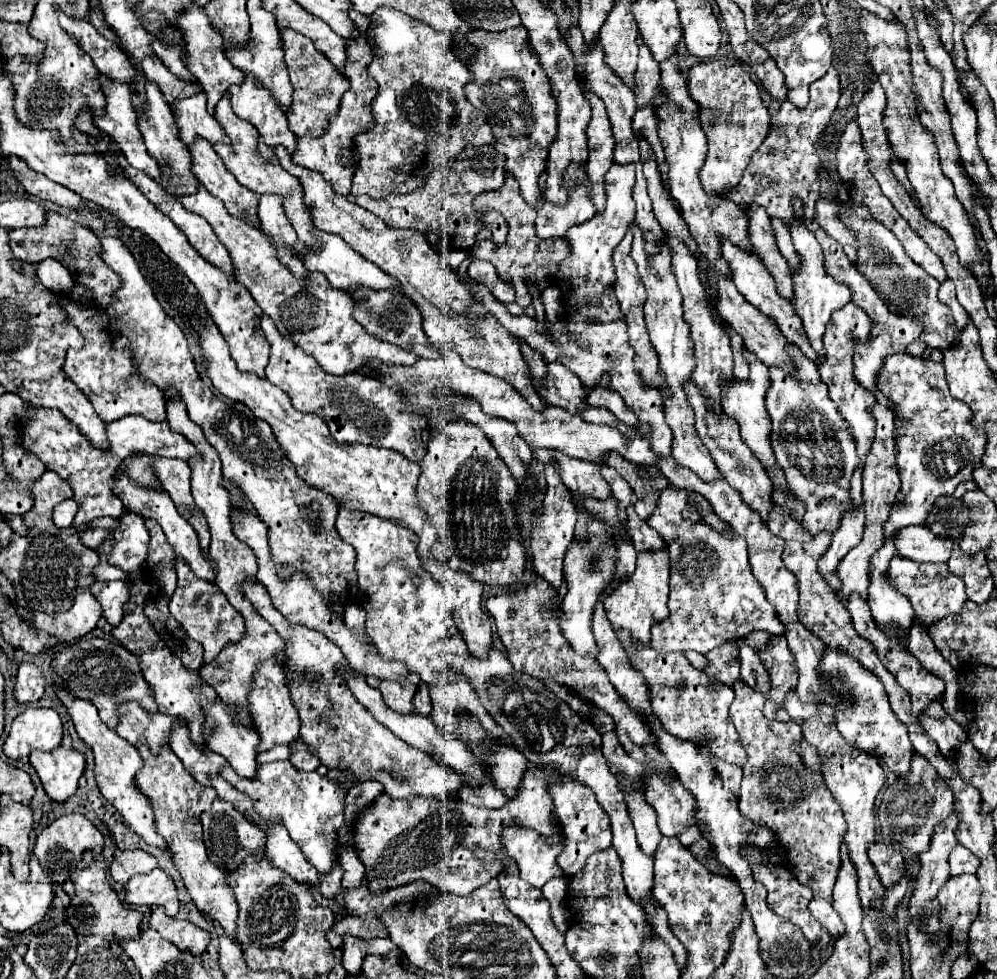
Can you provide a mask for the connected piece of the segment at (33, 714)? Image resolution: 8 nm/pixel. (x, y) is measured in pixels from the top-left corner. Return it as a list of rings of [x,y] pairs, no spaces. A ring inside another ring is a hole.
[[[30,707],[20,713],[4,743],[4,753],[10,759],[22,759],[30,751],[52,751],[62,741],[62,721],[54,709]]]

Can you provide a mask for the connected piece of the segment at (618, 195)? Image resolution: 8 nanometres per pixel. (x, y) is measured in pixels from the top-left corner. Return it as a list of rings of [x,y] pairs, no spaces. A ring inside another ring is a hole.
[[[612,163],[610,171],[604,175],[604,191],[606,191],[606,207],[598,211],[592,219],[570,227],[566,231],[566,239],[570,239],[572,255],[562,261],[558,269],[558,287],[562,289],[562,297],[566,303],[582,303],[582,299],[590,299],[590,295],[602,295],[606,285],[614,283],[614,263],[612,251],[626,235],[626,223],[634,221],[634,163]]]

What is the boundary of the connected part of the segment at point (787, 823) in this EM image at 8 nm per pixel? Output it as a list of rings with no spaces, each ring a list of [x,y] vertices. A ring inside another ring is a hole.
[[[734,683],[736,697],[730,705],[730,719],[742,739],[746,751],[744,779],[742,779],[742,795],[740,795],[740,813],[750,821],[766,823],[778,843],[786,853],[786,867],[794,877],[814,891],[814,897],[808,905],[810,915],[820,921],[822,927],[830,931],[830,935],[840,937],[846,935],[846,927],[838,913],[832,907],[832,889],[842,865],[840,847],[846,835],[846,821],[842,817],[842,809],[830,795],[826,783],[820,773],[808,771],[800,751],[794,751],[794,741],[802,739],[802,729],[794,721],[770,721],[762,715],[764,695],[752,689],[746,683]],[[790,773],[800,777],[800,791],[792,791]]]

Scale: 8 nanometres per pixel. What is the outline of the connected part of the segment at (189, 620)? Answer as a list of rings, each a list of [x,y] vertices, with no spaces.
[[[178,561],[176,571],[178,571],[178,587],[170,599],[170,613],[186,629],[186,633],[204,647],[204,663],[210,663],[226,643],[242,637],[244,619],[228,603],[226,595],[222,595],[222,591],[214,583],[206,583],[198,579],[190,571],[190,567],[186,567],[186,563]]]

